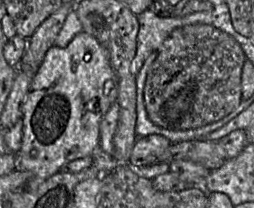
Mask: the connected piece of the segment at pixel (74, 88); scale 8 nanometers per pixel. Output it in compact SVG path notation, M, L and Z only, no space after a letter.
M85 30L71 43L61 48L52 46L46 52L42 63L35 70L27 98L22 108L22 146L16 152L18 168L31 172L36 179L45 179L58 172L67 163L92 156L93 167L101 173L108 173L118 167L113 156L100 148L100 122L109 108L117 101L117 76L111 66L107 49Z

